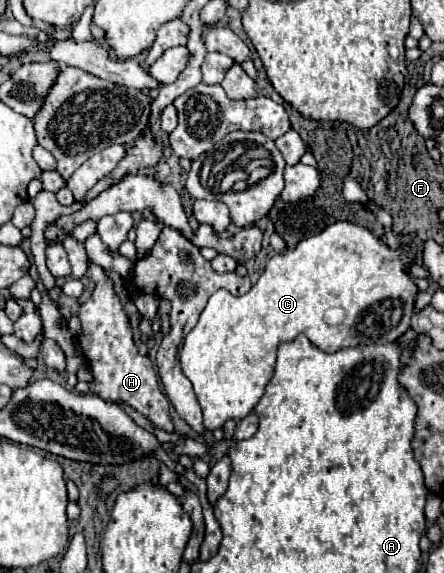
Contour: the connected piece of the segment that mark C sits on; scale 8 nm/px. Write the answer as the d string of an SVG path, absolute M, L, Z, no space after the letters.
M338 221L324 231L302 239L292 251L276 253L246 295L234 297L226 289L216 291L180 349L180 365L194 385L196 399L204 413L204 427L214 431L228 419L240 421L252 413L274 375L278 347L294 341L300 333L306 333L306 337L326 353L356 345L396 341L406 329L410 329L410 317L416 305L418 287L410 273L414 263L416 253L408 243L400 243L392 249L366 227Z

